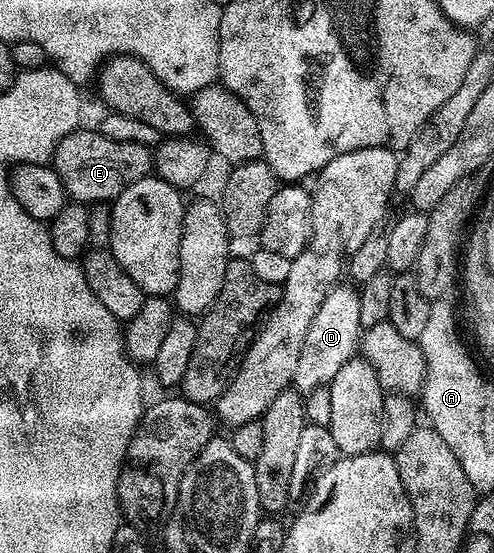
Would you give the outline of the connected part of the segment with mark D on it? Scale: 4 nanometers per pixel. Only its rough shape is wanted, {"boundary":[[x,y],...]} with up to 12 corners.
{"boundary":[[358,289],[328,291],[292,385],[305,395],[360,349]]}

